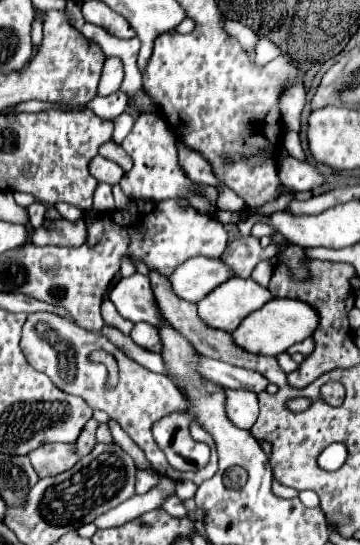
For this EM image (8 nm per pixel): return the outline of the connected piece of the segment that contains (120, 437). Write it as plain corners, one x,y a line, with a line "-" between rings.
109,419
109,429
111,429
111,435
113,435
113,439
135,459
135,465
139,465
141,469
153,469
151,465
149,465
149,461
145,459
145,455
143,455
143,451
131,441
131,437
119,427
119,423
115,423
113,419

